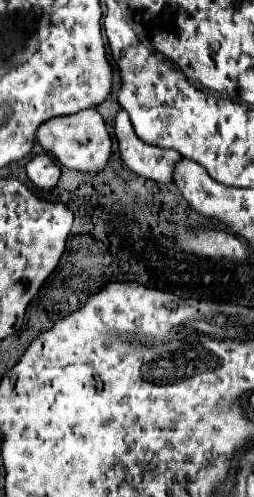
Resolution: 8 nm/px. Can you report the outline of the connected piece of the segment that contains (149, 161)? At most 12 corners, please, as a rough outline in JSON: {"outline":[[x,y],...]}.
{"outline":[[124,110],[116,114],[122,160],[136,174],[172,182],[176,150],[142,142]]}

